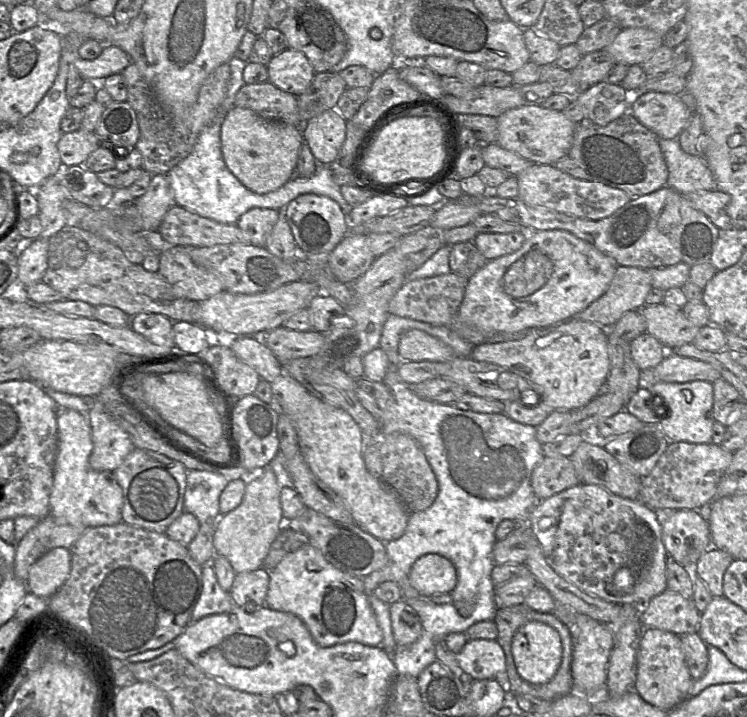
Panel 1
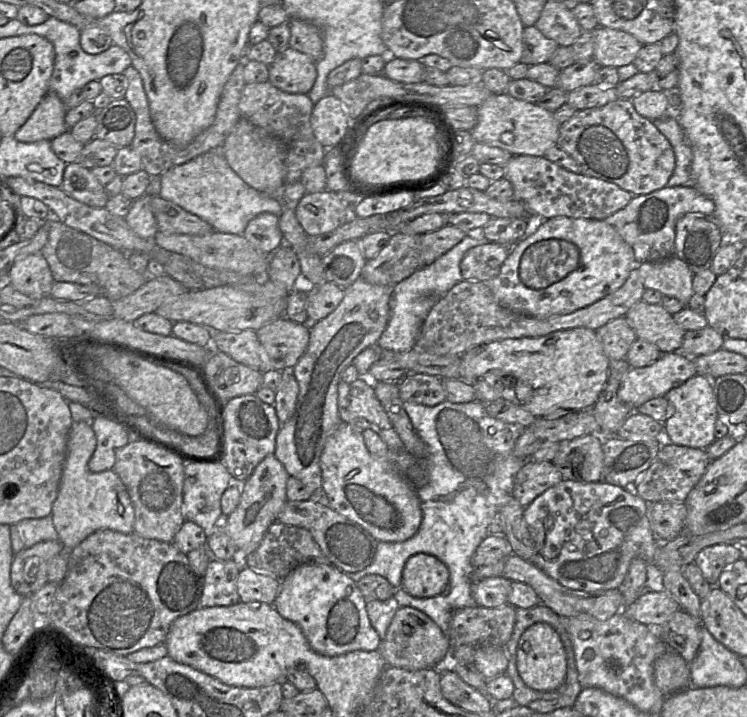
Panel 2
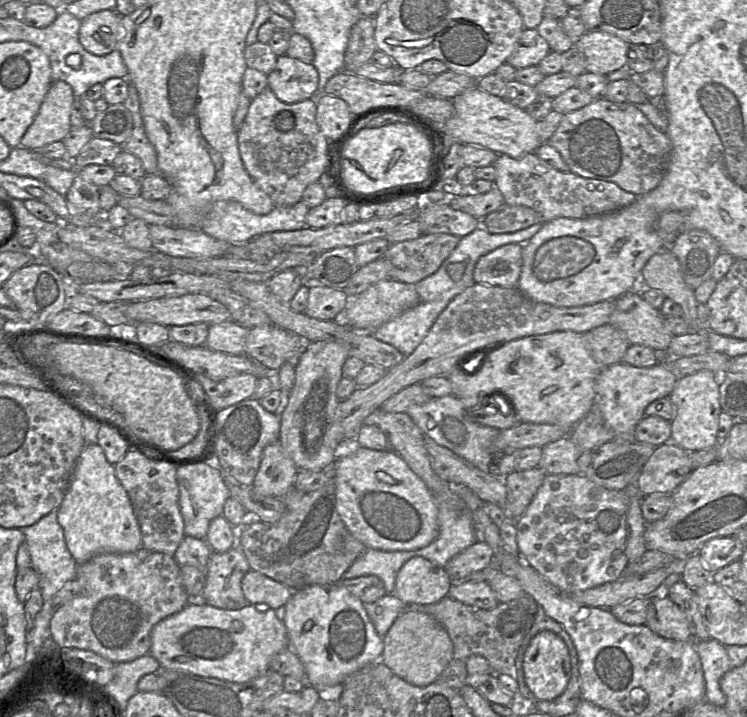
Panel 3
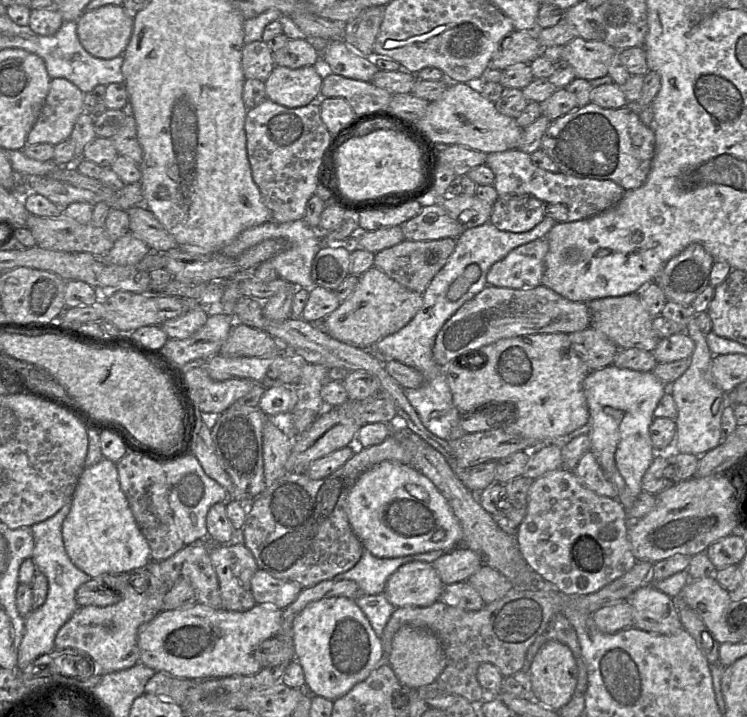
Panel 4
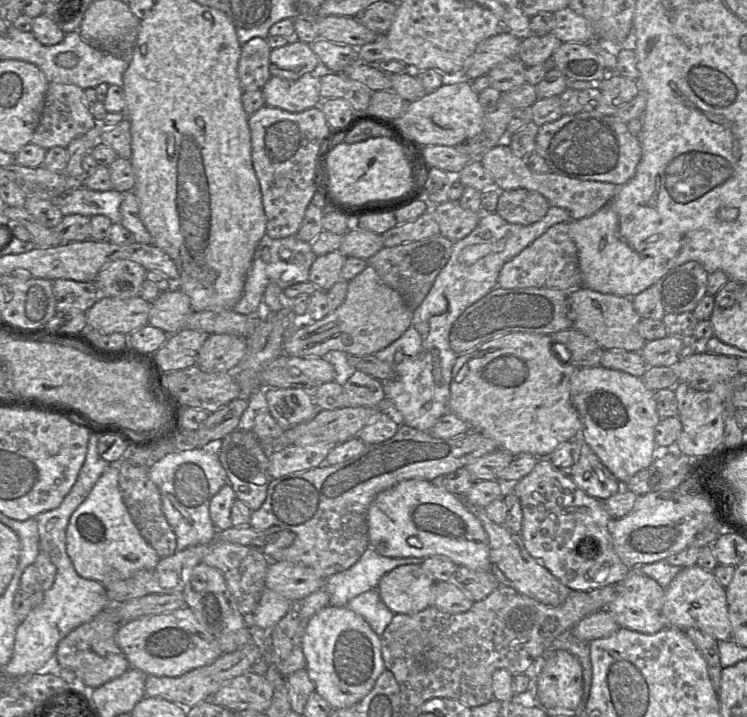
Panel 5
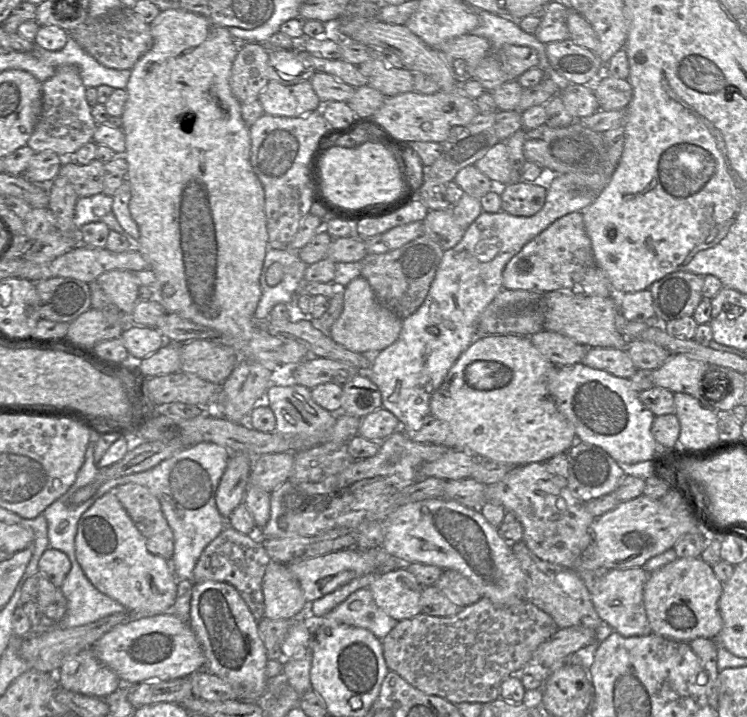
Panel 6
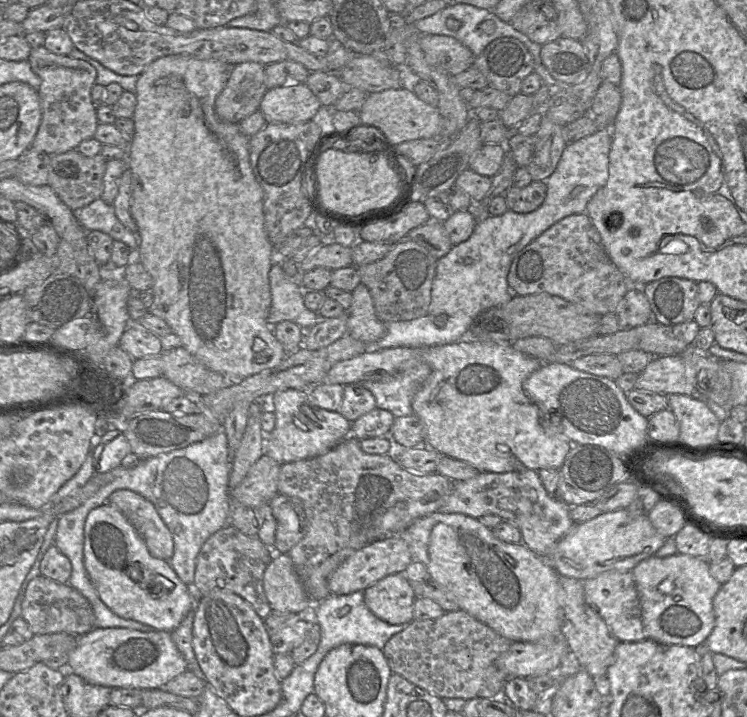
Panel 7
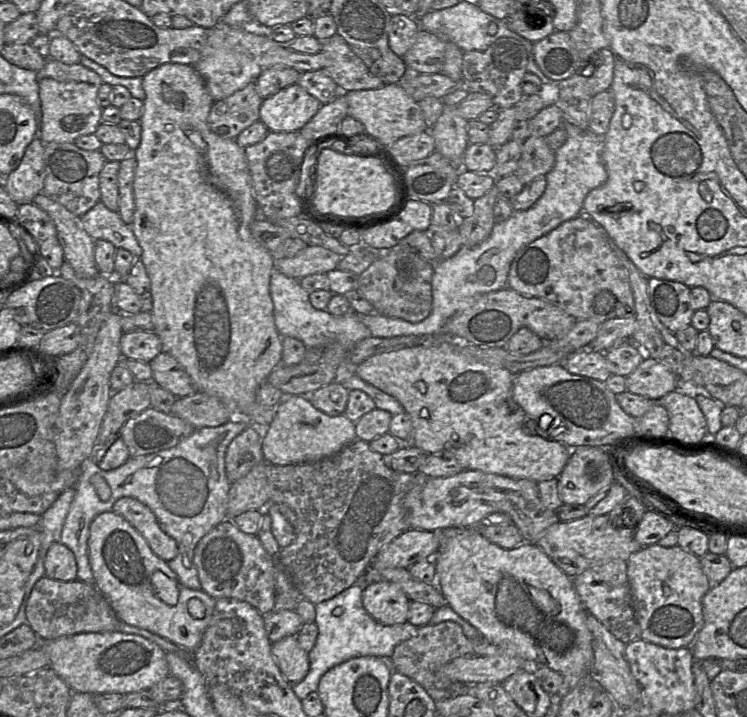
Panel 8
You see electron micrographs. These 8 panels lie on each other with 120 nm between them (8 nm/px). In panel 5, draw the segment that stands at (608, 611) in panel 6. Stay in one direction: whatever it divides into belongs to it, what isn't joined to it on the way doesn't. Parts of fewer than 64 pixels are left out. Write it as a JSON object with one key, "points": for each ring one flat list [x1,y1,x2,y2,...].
{"points":[[630,569,627,576,615,586,616,597,605,609,609,611,619,628,627,628,644,634,655,634,669,626,663,614,664,589,656,581,637,569]]}

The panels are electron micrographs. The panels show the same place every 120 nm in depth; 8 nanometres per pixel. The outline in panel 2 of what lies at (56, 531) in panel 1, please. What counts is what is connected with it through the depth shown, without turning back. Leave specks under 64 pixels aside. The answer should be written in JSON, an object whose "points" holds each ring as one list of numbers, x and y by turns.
{"points":[[58,540,39,542,14,555,11,565,11,585,23,597,30,596,47,582,48,562,66,551]]}

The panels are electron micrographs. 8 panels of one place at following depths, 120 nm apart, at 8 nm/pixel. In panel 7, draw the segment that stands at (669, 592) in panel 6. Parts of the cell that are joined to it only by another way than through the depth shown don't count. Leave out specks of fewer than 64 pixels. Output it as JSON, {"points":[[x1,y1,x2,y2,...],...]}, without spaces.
{"points":[[677,553,664,558,650,556,639,562,632,570,638,591,641,619,646,639,661,644,678,645,695,648,704,644,715,626,713,599,721,588,721,584,711,575,706,558,698,558]]}

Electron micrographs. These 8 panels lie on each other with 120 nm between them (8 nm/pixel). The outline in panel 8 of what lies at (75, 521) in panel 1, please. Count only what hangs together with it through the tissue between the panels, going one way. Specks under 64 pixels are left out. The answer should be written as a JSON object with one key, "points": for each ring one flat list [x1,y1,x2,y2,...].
{"points":[[113,511,101,513,93,519,87,545,94,585,108,600,119,621,148,630,188,651,196,650,212,618,215,598,202,590,184,586,168,563,154,554,142,535,126,519]]}

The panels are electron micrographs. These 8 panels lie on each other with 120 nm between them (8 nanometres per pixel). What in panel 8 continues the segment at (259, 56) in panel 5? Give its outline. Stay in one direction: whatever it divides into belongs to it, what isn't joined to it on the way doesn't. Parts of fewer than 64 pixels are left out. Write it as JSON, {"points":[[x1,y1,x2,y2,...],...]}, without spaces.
{"points":[[251,82,229,97,214,102,207,118,208,126,222,138,236,139,243,130,260,120,262,102,256,82]]}

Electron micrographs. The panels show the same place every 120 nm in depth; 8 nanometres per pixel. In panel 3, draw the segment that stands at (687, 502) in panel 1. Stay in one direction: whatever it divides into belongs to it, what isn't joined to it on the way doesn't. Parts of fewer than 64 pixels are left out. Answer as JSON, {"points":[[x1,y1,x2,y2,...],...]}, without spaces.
{"points":[[668,442,655,447,638,475,636,485,642,496,670,495,693,470,689,452]]}

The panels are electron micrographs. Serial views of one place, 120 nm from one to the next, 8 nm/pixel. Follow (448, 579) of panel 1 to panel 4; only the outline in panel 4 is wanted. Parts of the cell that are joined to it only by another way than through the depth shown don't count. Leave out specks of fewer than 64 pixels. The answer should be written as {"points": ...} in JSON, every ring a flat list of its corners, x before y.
{"points":[[426,562,401,565,387,580,383,594,395,607,425,607,438,601,444,584,435,568]]}

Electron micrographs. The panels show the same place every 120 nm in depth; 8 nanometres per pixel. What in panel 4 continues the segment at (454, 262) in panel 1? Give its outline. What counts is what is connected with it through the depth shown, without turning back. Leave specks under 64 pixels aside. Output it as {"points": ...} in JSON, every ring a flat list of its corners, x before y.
{"points":[[546,237,520,245,491,266,486,277,487,284,511,289,530,289,540,286,548,250]]}

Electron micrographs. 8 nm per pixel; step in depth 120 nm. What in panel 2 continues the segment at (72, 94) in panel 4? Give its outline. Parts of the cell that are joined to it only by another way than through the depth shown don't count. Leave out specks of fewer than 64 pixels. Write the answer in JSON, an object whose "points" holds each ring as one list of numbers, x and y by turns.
{"points":[[52,91,47,93,25,124,14,134,19,142,52,140,68,131,66,104]]}

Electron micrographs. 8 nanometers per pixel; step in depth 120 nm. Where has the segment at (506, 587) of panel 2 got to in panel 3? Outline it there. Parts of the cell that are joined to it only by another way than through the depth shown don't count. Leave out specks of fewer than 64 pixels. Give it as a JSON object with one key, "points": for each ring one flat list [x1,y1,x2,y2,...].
{"points":[[485,581,453,583,447,597,480,609,493,609,499,604,495,593]]}

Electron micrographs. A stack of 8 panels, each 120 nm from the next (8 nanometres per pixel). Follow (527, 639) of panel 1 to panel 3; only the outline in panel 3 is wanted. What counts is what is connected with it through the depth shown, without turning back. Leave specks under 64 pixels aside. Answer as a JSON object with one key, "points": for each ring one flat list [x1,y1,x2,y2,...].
{"points":[[541,631,530,641,523,658,525,683,537,701,553,700,565,690,571,676,571,663,567,646,551,631]]}

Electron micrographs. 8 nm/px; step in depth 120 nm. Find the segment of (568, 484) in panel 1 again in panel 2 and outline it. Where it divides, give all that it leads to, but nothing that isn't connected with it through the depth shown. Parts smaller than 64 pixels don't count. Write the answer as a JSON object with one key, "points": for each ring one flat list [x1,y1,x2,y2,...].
{"points":[[528,459,515,477,512,495,525,508,562,480,561,472,552,462]]}

